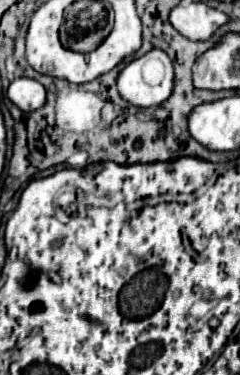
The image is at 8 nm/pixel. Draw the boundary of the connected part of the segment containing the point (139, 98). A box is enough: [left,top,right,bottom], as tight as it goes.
[118,49,174,107]

